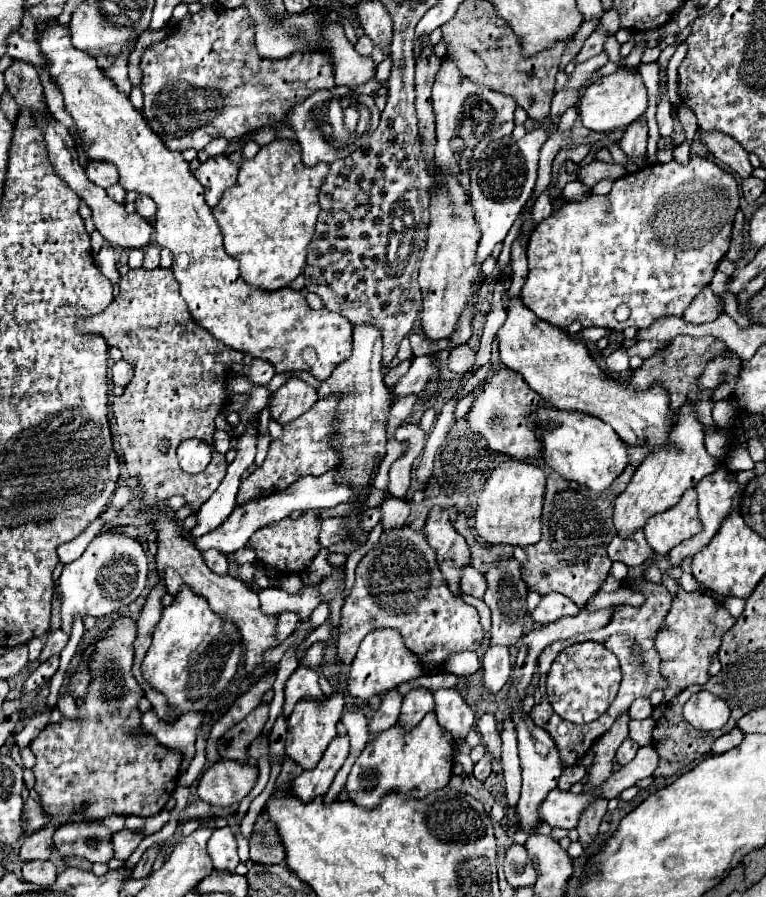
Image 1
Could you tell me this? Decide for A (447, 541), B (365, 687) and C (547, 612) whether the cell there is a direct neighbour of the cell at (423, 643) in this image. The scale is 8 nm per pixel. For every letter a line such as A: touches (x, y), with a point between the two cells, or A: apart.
A: touches (437, 564)
B: touches (403, 641)
C: apart

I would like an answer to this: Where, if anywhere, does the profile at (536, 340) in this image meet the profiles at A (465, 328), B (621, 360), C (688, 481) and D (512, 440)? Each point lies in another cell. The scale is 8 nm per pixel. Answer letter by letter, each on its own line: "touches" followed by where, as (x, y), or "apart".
A: apart
B: touches (607, 372)
C: touches (667, 434)
D: touches (524, 380)

